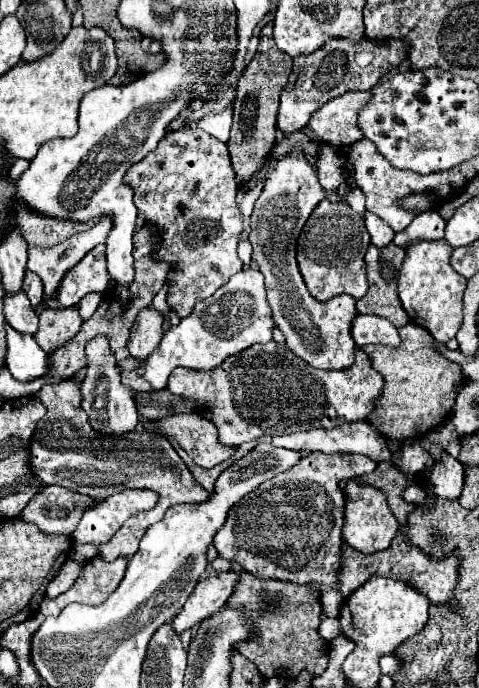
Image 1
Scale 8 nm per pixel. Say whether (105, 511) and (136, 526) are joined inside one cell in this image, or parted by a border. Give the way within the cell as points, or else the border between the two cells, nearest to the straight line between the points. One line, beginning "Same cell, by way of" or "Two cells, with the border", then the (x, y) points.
Two cells, with the border (157, 493), (159, 494), (159, 500), (154, 509), (143, 511), (128, 519), (115, 536), (112, 536), (105, 544), (99, 545)

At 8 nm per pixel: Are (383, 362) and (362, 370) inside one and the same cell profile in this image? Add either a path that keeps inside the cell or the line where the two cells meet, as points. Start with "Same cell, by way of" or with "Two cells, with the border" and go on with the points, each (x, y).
Two cells, with the border (362, 349), (370, 358), (372, 368), (375, 368), (376, 372), (379, 372), (384, 379), (384, 387), (374, 408)

